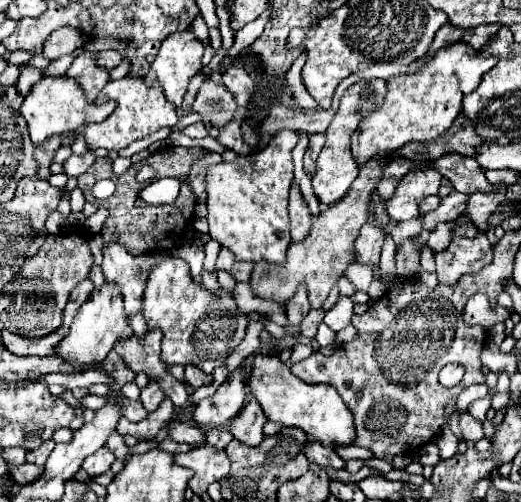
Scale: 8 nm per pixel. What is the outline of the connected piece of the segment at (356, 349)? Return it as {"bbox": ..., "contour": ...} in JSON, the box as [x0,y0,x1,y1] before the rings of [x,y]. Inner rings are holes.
{"bbox":[290,275,488,461],"contour":[[[462,275],[454,285],[440,283],[436,289],[426,287],[422,281],[416,279],[394,279],[392,287],[384,293],[384,297],[374,303],[374,307],[362,315],[352,317],[352,325],[356,327],[356,337],[334,351],[334,355],[326,357],[322,353],[312,353],[308,359],[294,363],[290,369],[296,377],[306,383],[328,383],[332,385],[344,403],[350,407],[352,415],[356,417],[356,445],[370,449],[378,459],[392,461],[394,455],[408,453],[426,445],[434,439],[434,435],[442,427],[444,407],[446,403],[456,397],[464,387],[474,383],[484,383],[482,361],[480,353],[486,345],[488,333],[482,327],[472,327],[464,323],[462,307],[464,299],[478,291],[474,275]],[[470,347],[478,347],[480,353],[470,353]],[[446,363],[458,363],[466,369],[466,375],[458,387],[446,389],[438,383],[438,371]]]}

